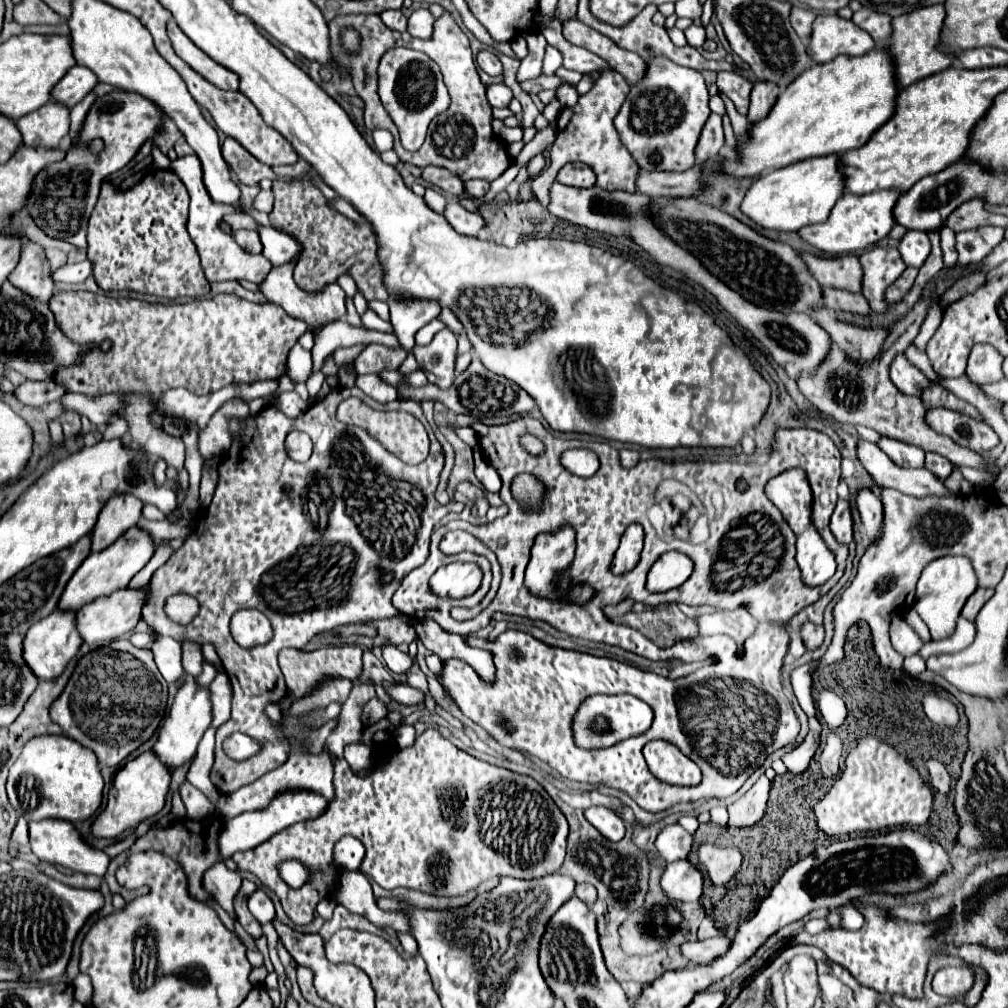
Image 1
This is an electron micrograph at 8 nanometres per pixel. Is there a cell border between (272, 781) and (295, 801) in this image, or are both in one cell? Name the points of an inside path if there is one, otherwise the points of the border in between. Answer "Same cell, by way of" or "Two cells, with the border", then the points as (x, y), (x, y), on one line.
Two cells, with the border (247, 812), (268, 808), (268, 805), (271, 805), (271, 802), (277, 796), (285, 792), (314, 792), (315, 794), (323, 795), (323, 798), (328, 803)

